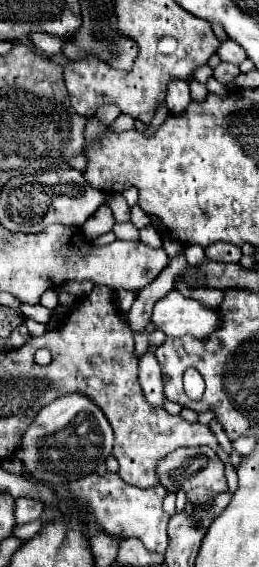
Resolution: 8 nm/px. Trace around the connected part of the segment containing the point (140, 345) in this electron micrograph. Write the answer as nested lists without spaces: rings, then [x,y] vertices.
[[[149,324],[143,334],[137,334],[137,336],[135,336],[135,356],[141,356],[145,350],[151,348],[151,346],[149,346],[149,332],[153,332],[153,330],[155,330],[153,324]]]

